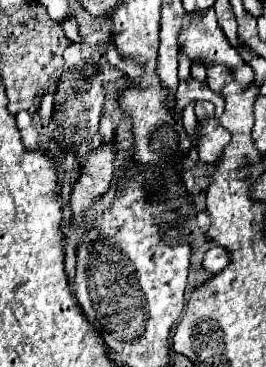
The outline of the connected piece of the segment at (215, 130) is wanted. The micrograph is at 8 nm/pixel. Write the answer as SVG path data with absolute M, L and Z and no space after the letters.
M216 119L202 123L202 139L200 139L200 145L198 145L200 161L216 167L216 163L220 161L222 149L226 147L228 141L230 141L230 133L224 127L220 127L220 123Z

